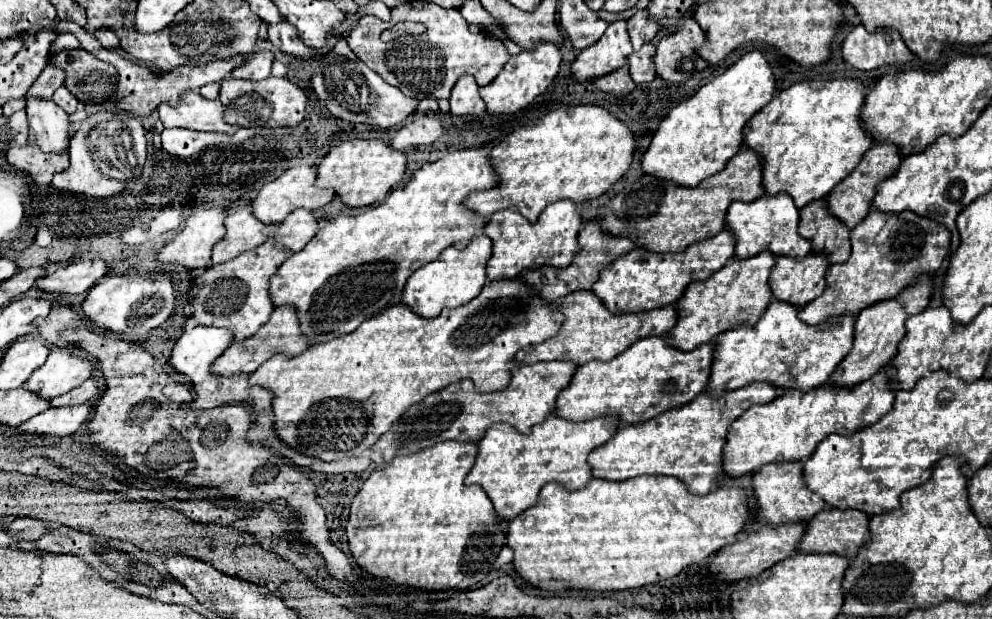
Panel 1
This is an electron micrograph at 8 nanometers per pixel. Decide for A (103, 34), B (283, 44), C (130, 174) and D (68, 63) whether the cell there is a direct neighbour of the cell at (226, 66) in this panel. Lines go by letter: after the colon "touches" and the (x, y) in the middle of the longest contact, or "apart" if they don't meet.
A: touches (101, 44)
B: apart
C: touches (128, 112)
D: touches (107, 62)

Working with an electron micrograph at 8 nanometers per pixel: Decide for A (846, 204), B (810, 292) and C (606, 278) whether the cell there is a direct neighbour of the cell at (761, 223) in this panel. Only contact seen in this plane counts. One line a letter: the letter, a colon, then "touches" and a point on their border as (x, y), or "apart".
A: apart
B: touches (792, 256)
C: touches (733, 240)

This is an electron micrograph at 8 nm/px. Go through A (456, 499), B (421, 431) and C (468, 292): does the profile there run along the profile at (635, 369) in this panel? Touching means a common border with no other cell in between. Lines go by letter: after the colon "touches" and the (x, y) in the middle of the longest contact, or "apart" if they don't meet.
A: apart
B: touches (563, 388)
C: apart

